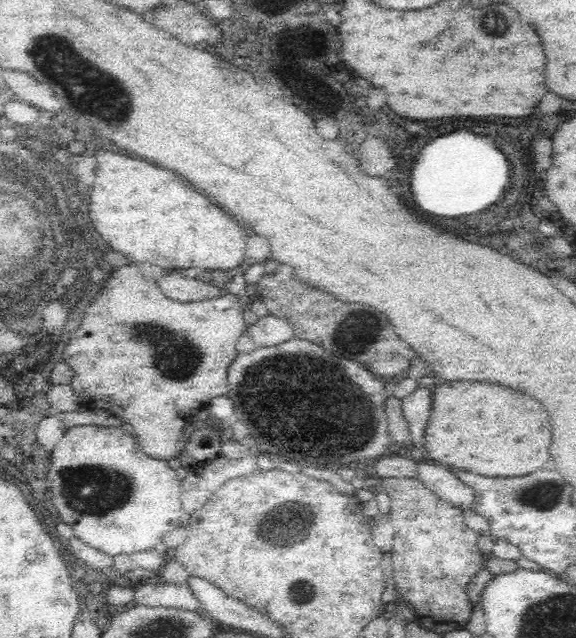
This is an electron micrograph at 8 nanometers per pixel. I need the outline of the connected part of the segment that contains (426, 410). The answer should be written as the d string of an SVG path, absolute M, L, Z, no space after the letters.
M418 389L401 399L402 412L410 427L411 439L420 446L432 413L433 389Z

